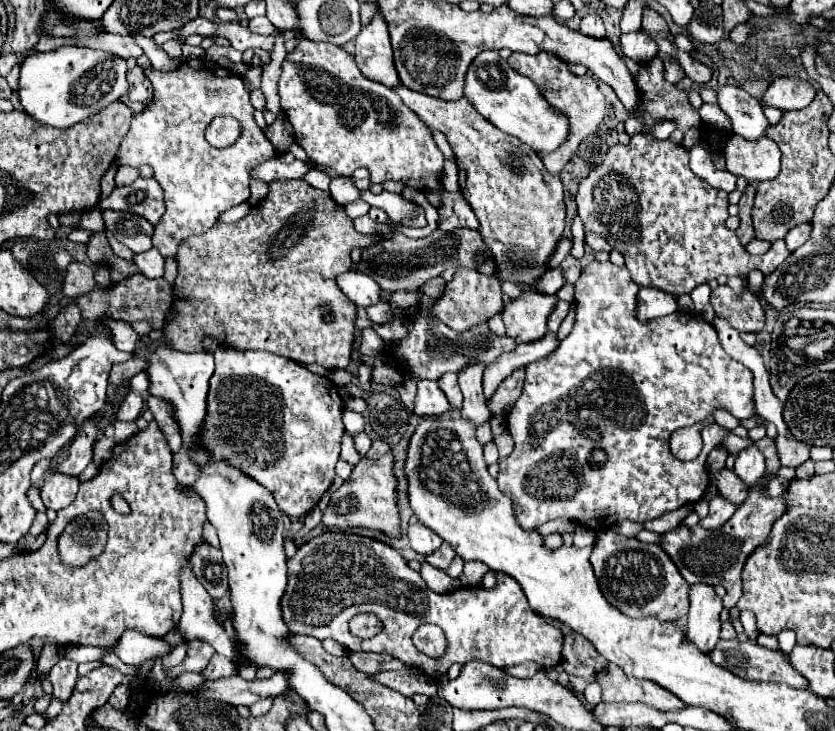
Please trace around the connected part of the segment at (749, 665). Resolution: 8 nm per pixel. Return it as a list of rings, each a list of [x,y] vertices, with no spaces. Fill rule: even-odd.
[[[720,640],[718,646],[710,652],[714,664],[730,670],[732,674],[746,678],[746,680],[760,680],[760,682],[784,682],[796,690],[810,690],[810,682],[790,664],[786,652],[770,650],[760,646],[758,642],[738,642],[738,640]]]

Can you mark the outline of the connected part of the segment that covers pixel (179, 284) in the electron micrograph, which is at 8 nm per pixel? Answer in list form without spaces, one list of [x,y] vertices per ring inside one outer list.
[[[274,180],[274,182],[270,182],[268,196],[256,206],[256,210],[250,210],[248,216],[244,216],[242,220],[238,220],[234,224],[218,222],[206,234],[186,238],[186,242],[182,242],[182,246],[178,250],[178,258],[176,258],[178,276],[174,280],[174,304],[172,304],[172,312],[170,312],[168,320],[162,326],[162,334],[176,350],[182,350],[182,352],[204,352],[206,348],[202,344],[202,338],[212,336],[212,338],[218,340],[218,344],[230,346],[230,348],[236,348],[236,350],[270,350],[274,354],[286,356],[286,358],[302,362],[302,364],[316,362],[316,364],[320,364],[328,370],[346,368],[350,364],[350,356],[352,356],[358,312],[356,312],[356,306],[338,288],[336,278],[338,278],[338,274],[344,274],[344,272],[350,270],[350,252],[352,252],[352,248],[370,248],[374,244],[380,244],[382,240],[384,240],[382,232],[372,232],[372,234],[356,232],[352,218],[346,214],[344,206],[340,206],[338,202],[332,200],[330,192],[324,192],[324,190],[318,190],[318,188],[310,186],[306,180]]]

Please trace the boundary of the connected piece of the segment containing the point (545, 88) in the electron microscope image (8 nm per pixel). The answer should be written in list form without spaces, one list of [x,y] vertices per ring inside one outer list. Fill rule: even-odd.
[[[512,52],[512,56],[508,58],[508,64],[518,70],[520,74],[528,76],[530,80],[534,80],[534,84],[542,90],[544,98],[552,104],[558,106],[558,110],[562,110],[568,118],[570,118],[570,142],[566,142],[566,146],[562,146],[562,150],[556,150],[554,154],[540,154],[540,160],[544,162],[546,170],[550,174],[560,174],[560,170],[566,166],[566,162],[570,160],[572,152],[580,146],[580,142],[590,136],[592,132],[596,132],[604,120],[604,112],[606,112],[606,98],[598,88],[598,80],[590,74],[584,76],[574,76],[568,70],[568,64],[562,62],[560,58],[554,58],[552,54],[524,54],[524,52]]]

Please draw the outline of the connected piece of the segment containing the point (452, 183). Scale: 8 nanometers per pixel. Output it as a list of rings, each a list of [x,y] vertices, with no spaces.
[[[445,160],[442,184],[451,192],[460,190],[458,183],[458,167],[454,160]]]

